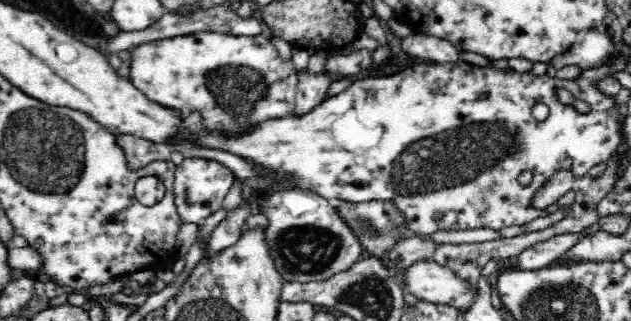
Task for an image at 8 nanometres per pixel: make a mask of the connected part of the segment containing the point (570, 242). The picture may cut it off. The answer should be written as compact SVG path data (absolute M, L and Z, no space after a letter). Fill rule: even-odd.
M569 233L551 237L549 240L531 245L517 256L517 265L521 269L538 269L567 254L580 240L578 233Z

